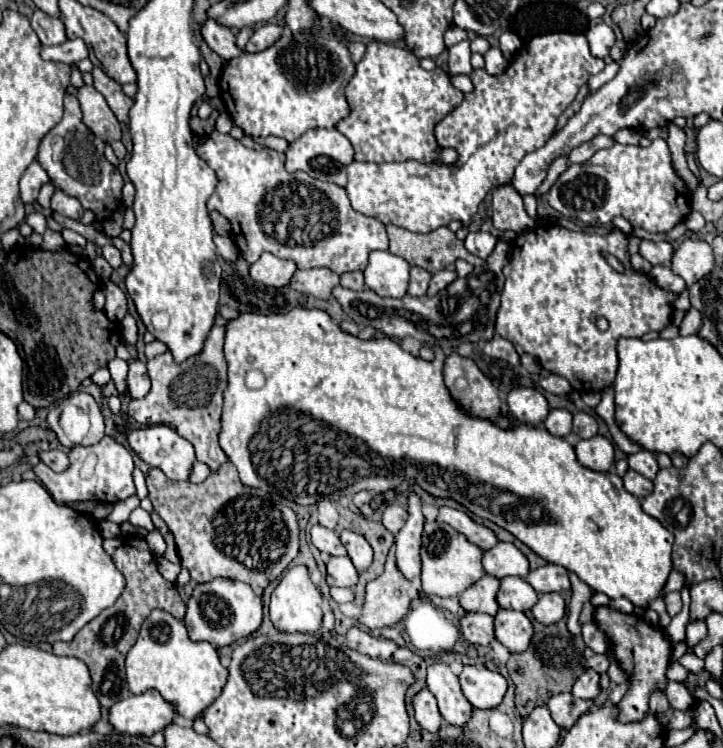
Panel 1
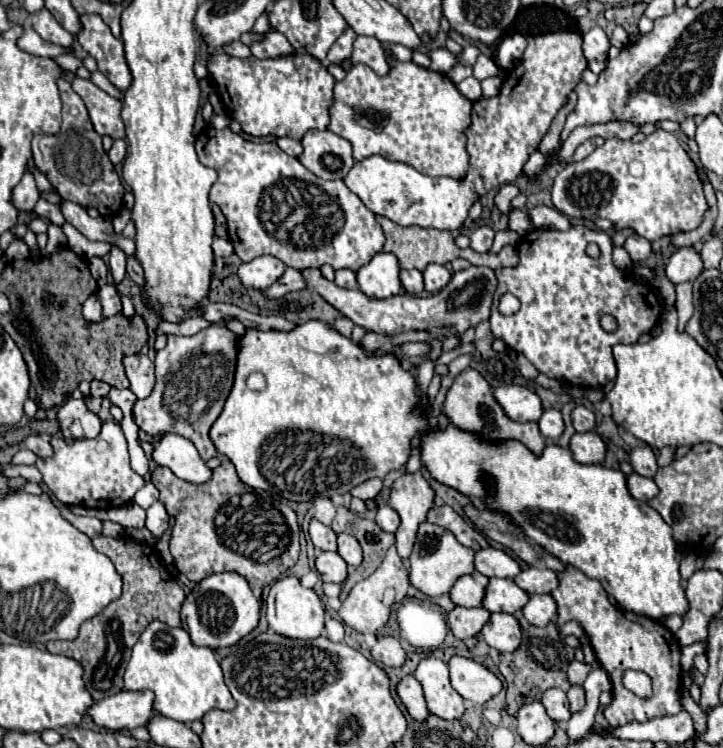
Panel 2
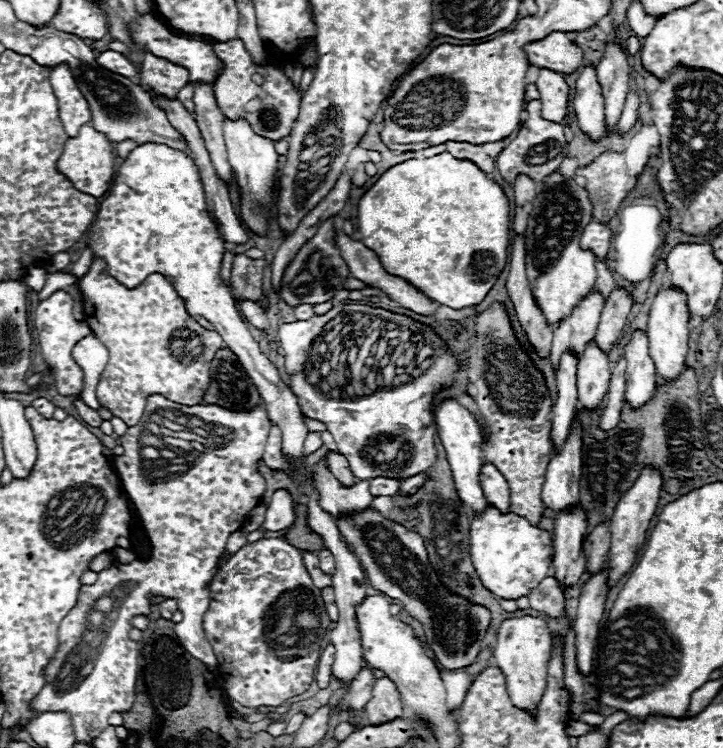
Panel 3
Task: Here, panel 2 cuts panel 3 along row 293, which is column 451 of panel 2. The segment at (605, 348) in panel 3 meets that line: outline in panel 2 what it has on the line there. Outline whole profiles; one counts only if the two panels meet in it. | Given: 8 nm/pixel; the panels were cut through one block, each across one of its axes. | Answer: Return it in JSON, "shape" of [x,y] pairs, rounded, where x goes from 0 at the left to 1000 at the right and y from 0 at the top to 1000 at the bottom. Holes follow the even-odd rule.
{"shape":[[[631,810],[625,818],[620,818],[620,837],[631,853],[647,856],[664,850],[664,842],[669,840],[669,832],[675,832],[675,826],[678,818],[669,813]]]}

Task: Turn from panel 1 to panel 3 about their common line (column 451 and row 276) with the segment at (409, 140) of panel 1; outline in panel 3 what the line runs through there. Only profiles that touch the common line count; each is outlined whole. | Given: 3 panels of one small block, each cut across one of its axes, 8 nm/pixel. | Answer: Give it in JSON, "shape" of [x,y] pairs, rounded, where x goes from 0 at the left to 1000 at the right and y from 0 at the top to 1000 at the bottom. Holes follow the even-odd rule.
{"shape":[[[130,345],[124,361],[113,372],[108,372],[105,382],[113,393],[116,428],[122,430],[133,452],[149,465],[149,487],[133,516],[133,529],[138,540],[155,551],[155,556],[169,559],[177,570],[191,567],[199,553],[202,532],[210,527],[224,527],[232,535],[254,543],[279,540],[279,532],[290,516],[290,481],[296,479],[299,468],[310,463],[310,457],[302,444],[290,444],[279,439],[257,417],[252,398],[224,366],[207,366],[194,382],[174,385],[149,366],[147,348]]]}

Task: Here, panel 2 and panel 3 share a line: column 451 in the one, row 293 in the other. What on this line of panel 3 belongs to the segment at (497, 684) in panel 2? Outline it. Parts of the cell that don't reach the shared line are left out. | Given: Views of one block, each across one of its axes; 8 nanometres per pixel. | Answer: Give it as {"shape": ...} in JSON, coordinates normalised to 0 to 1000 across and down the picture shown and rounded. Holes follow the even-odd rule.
{"shape":[[[918,385],[899,412],[896,428],[896,465],[899,476],[907,489],[907,500],[913,508],[927,511],[935,508],[938,500],[946,495],[949,473],[952,473],[952,414],[949,414],[949,396],[943,390],[932,390]]]}

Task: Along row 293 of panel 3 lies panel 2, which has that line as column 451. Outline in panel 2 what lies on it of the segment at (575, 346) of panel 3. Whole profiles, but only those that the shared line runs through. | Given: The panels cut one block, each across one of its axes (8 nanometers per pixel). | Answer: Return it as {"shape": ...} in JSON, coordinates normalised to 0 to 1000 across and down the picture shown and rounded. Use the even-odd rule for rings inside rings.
{"shape":[[[664,765],[639,770],[622,789],[622,799],[631,810],[661,813],[661,810],[667,810],[672,783],[675,783],[675,773],[669,773],[669,767],[664,767]]]}

